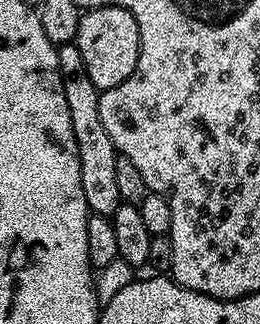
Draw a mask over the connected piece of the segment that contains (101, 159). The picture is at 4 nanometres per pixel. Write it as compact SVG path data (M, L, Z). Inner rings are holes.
M77 44L60 45L57 50L58 69L63 75L64 99L68 99L68 115L72 115L72 131L76 135L76 147L80 155L80 183L84 183L84 199L91 214L110 217L123 204L116 187L116 159L120 154L114 148L108 131L104 131L104 123L100 123L100 91L92 79L88 79L86 70L82 67L82 56Z

